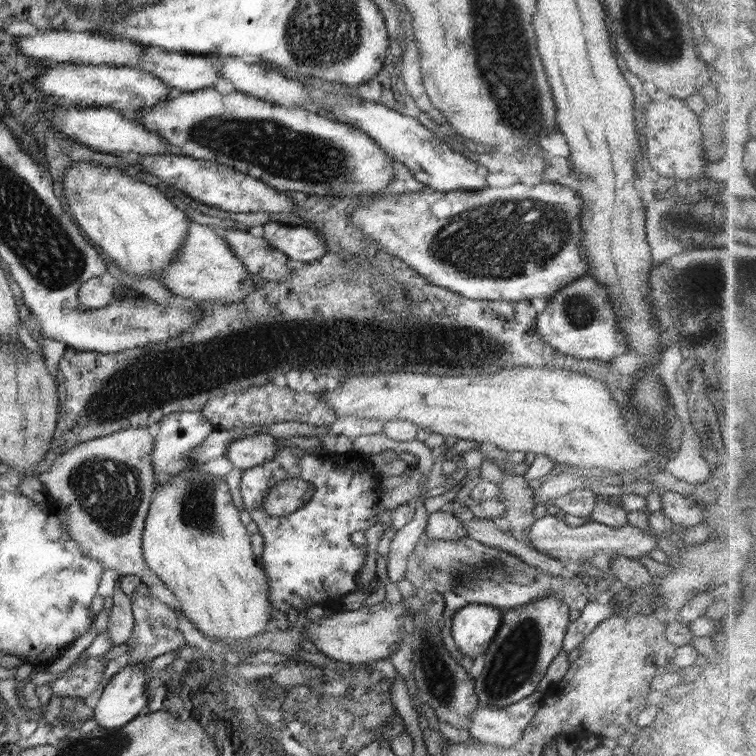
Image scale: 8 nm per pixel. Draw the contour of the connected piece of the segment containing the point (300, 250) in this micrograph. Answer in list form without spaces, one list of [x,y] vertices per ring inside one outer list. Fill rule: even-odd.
[[[268,218],[263,229],[262,237],[289,259],[314,262],[328,251],[324,235],[314,227],[285,225]]]

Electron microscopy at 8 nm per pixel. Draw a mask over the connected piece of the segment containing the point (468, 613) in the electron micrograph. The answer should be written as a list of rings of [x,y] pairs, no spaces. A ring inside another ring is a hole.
[[[467,604],[457,610],[452,617],[451,635],[460,652],[475,659],[488,650],[502,626],[503,613],[486,604]]]

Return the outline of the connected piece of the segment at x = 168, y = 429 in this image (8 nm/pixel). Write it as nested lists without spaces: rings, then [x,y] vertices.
[[[174,412],[163,416],[154,431],[155,442],[151,453],[153,468],[158,477],[155,478],[155,487],[162,487],[181,473],[196,470],[191,464],[191,451],[205,442],[208,435],[216,430],[208,419],[198,412]]]

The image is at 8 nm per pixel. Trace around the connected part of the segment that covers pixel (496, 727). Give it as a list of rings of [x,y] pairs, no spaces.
[[[534,691],[530,696],[523,698],[502,708],[476,706],[470,714],[471,724],[468,731],[472,738],[484,744],[492,744],[502,749],[510,749],[524,737],[524,730],[532,722],[536,711],[542,706],[543,692]]]

